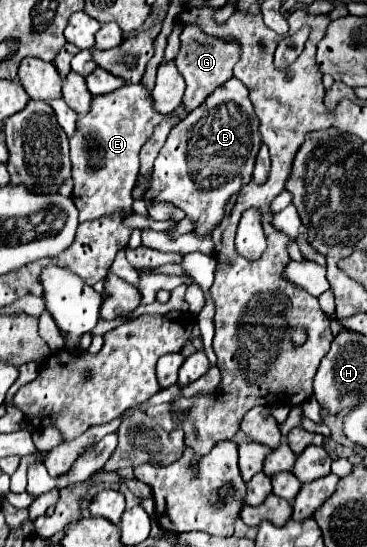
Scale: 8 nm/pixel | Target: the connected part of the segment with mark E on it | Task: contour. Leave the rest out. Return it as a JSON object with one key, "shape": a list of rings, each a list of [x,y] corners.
{"shape":[[[125,84],[111,94],[93,98],[91,110],[79,116],[77,130],[69,138],[71,176],[75,182],[73,202],[79,210],[79,222],[115,214],[123,208],[131,210],[131,190],[139,174],[139,150],[151,138],[153,128],[165,118],[153,110],[151,92],[141,84]]]}

